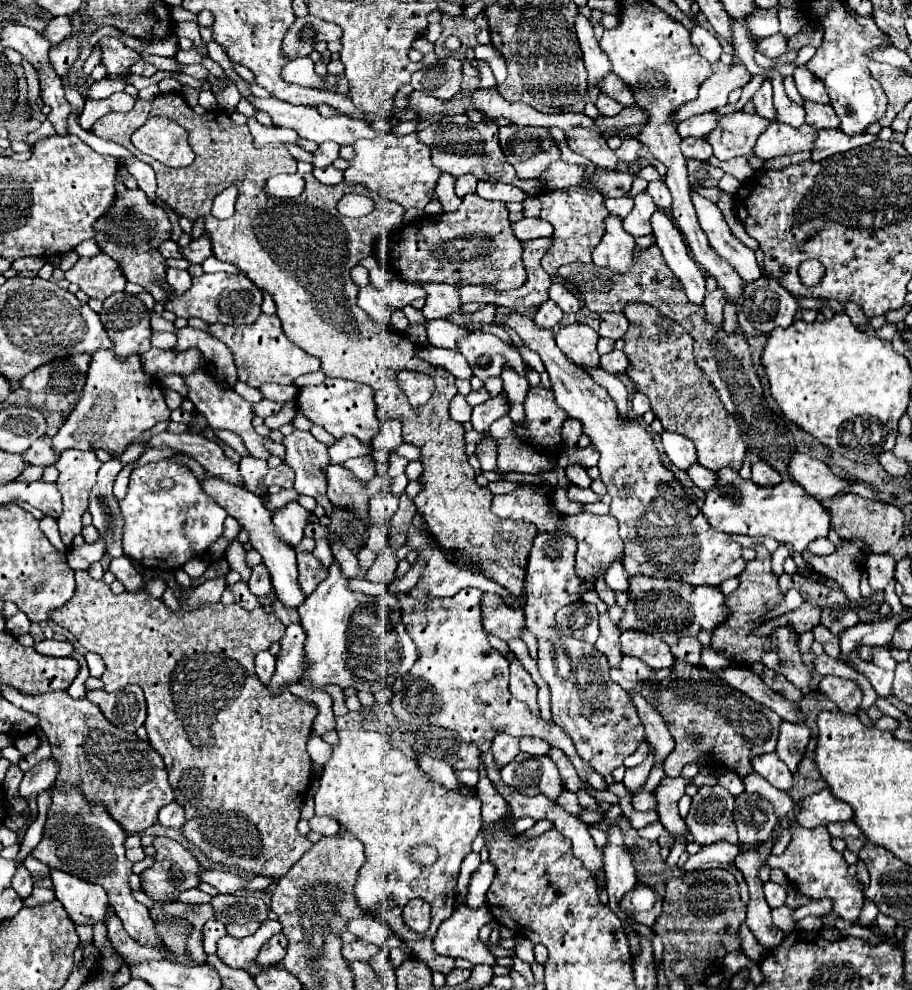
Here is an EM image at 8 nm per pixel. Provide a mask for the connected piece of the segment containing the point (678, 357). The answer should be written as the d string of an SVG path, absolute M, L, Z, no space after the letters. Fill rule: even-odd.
M645 302L625 304L625 316L629 320L629 330L623 336L623 352L629 358L625 374L635 382L637 390L649 398L651 410L661 420L663 428L685 434L695 444L697 462L701 466L709 470L725 466L739 470L747 446L735 416L725 410L715 386L697 366L693 358L693 338L689 332Z

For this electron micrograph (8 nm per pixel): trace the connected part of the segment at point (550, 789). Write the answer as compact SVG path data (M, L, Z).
M519 752L501 768L501 778L505 784L527 796L545 794L551 800L557 800L563 790L559 770L549 756L531 756L527 752Z

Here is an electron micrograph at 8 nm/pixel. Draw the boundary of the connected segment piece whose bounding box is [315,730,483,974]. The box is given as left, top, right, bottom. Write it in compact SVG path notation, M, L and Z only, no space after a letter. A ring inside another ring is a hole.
M339 730L339 744L333 746L333 754L327 760L323 774L319 778L319 790L315 792L315 814L335 818L347 832L359 838L365 846L365 866L359 870L355 882L355 898L357 904L367 912L383 920L391 926L393 934L397 934L411 952L423 960L431 970L441 974L449 974L455 966L453 958L441 956L433 948L433 936L443 920L447 920L455 910L455 886L459 876L459 866L463 858L471 852L471 842L481 830L481 800L471 794L465 796L461 792L449 792L431 780L421 776L419 768L413 760L409 760L401 750L389 746L389 740L381 732L365 732L365 730ZM413 844L441 844L441 858L433 866L415 866L409 860L409 848ZM411 898L423 898L433 908L433 934L417 934L405 926L401 912Z

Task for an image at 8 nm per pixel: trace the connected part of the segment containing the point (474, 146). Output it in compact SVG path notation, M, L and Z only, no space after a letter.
M457 114L457 116L445 116L443 120L431 122L425 126L421 132L417 132L419 140L431 146L431 160L433 164L451 176L461 176L461 174L473 174L477 180L485 182L507 182L513 186L519 186L523 192L529 192L531 196L537 196L541 192L539 180L517 180L513 168L505 160L505 154L499 146L499 126L497 124L475 124L469 120L467 114Z

